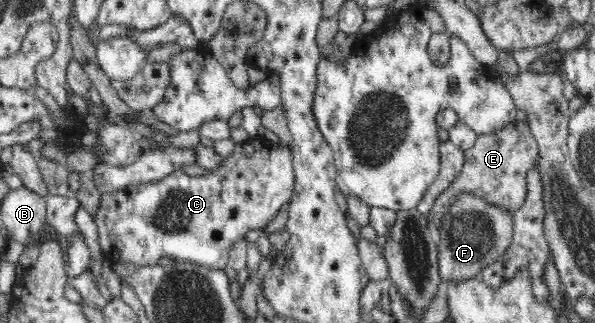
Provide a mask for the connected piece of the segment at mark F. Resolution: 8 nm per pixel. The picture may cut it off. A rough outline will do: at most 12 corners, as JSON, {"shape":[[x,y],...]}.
{"shape":[[460,193],[438,229],[443,285],[479,279],[514,215]]}

